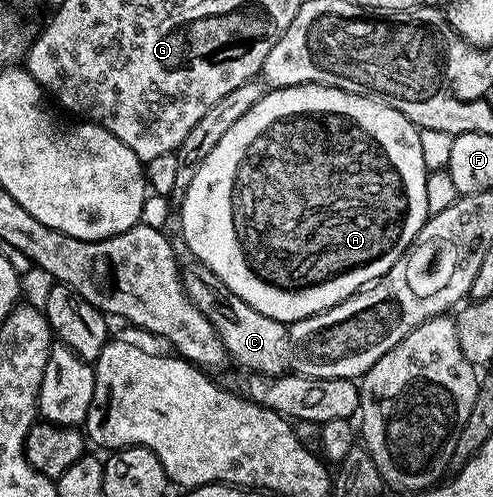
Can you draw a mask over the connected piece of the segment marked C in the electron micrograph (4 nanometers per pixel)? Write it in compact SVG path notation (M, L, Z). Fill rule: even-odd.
M192 263L182 273L184 291L188 298L206 315L213 327L218 331L219 338L227 347L229 358L254 375L279 376L290 363L288 348L287 324L283 321L270 319L261 312L254 311L245 300L234 295L216 275L205 265Z

